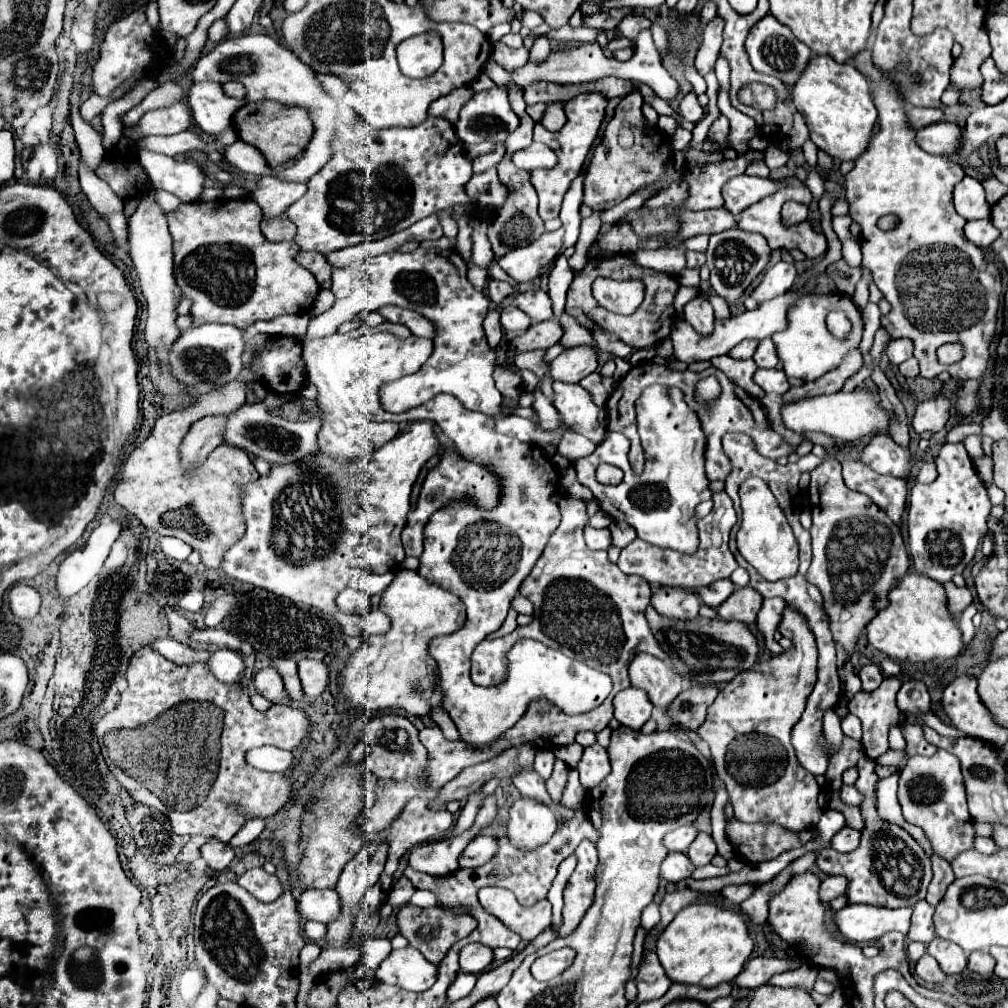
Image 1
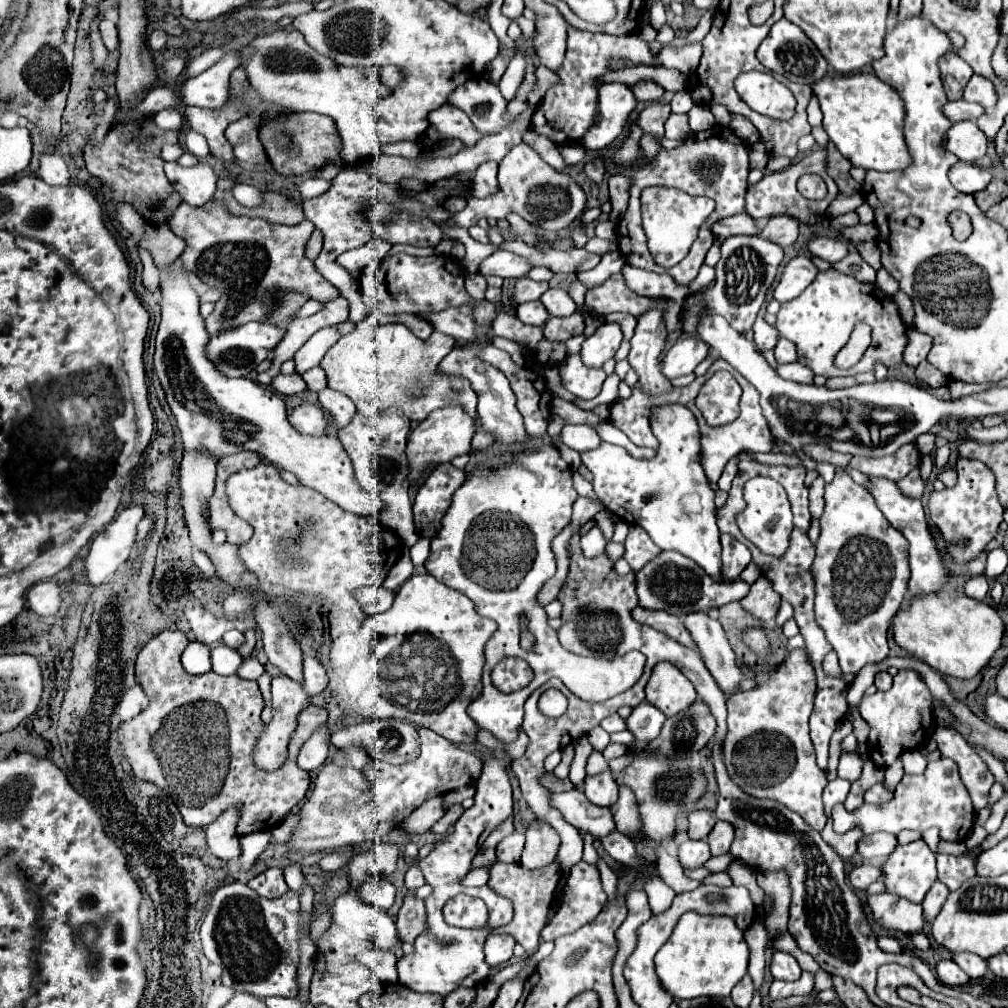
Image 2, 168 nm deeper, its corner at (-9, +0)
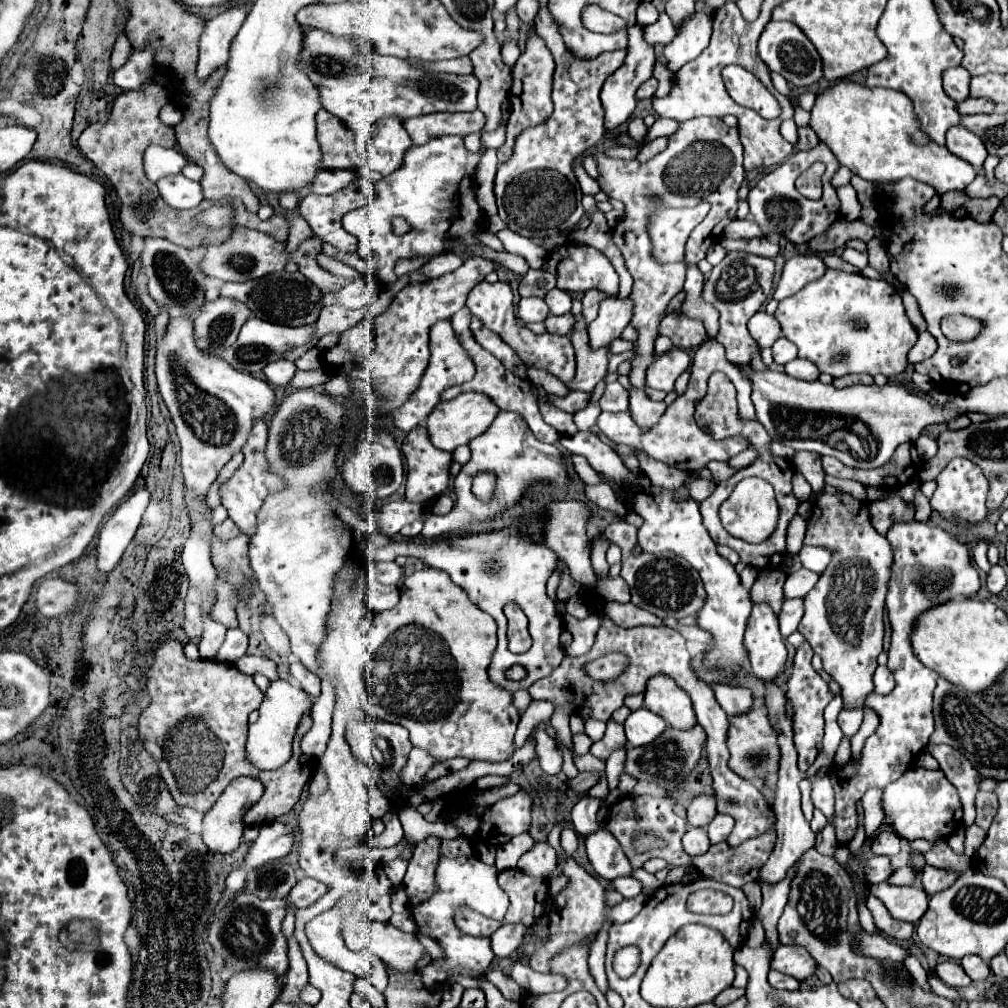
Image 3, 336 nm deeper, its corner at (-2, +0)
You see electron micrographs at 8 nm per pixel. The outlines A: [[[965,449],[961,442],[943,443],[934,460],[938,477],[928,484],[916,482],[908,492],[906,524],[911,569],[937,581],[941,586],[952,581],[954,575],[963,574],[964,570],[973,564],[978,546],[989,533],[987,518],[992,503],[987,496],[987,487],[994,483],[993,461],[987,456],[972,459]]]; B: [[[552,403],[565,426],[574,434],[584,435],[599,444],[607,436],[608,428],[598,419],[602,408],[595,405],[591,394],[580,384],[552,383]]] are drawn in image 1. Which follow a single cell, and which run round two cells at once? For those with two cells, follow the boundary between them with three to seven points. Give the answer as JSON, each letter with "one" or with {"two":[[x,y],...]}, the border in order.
{"A":{"two":[[972,459],[976,473],[986,488]]},"B":"one"}

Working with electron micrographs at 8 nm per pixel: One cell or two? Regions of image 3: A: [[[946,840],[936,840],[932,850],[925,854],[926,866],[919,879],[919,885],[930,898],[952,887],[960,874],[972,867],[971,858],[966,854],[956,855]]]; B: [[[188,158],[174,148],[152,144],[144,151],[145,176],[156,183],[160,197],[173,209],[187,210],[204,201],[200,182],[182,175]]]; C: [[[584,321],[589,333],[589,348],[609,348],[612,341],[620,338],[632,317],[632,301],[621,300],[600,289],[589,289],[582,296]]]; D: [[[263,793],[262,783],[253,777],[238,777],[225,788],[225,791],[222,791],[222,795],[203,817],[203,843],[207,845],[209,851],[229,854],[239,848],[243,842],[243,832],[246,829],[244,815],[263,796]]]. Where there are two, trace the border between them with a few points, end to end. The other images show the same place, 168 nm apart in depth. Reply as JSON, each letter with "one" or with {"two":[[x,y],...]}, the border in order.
{"A":{"two":[[926,865],[955,871],[959,874]]},"B":{"two":[[181,172],[162,175],[155,182]]},"C":{"two":[[611,297],[607,297],[599,305],[596,316],[588,324]]},"D":"one"}

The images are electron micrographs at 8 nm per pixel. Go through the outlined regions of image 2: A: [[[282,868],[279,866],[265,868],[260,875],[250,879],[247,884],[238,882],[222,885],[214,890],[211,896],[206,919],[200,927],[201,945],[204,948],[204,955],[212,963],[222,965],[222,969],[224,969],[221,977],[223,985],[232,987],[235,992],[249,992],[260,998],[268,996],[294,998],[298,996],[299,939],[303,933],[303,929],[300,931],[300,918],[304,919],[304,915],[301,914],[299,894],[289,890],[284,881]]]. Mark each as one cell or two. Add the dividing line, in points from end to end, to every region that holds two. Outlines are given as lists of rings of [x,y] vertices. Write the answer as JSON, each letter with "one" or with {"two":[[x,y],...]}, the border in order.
{"A":{"two":[[246,885],[259,896],[266,898],[280,896],[288,889]]}}

